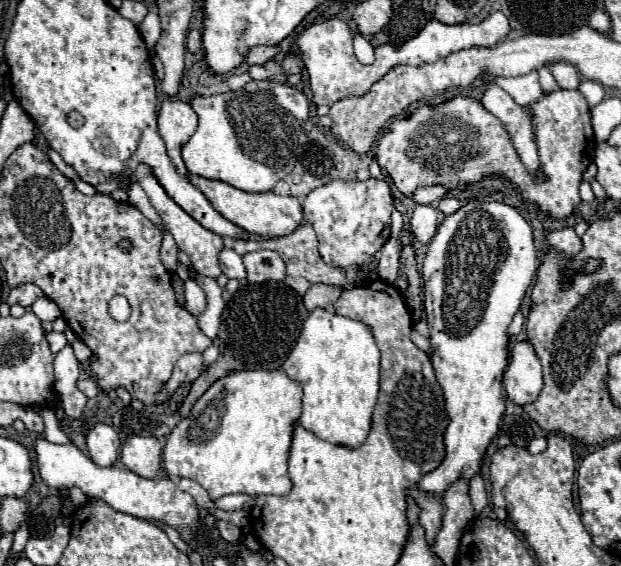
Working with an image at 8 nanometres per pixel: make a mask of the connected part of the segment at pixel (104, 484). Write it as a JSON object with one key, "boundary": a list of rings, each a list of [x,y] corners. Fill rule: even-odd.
{"boundary":[[[38,439],[34,445],[34,451],[38,455],[38,473],[44,479],[48,487],[56,489],[70,489],[72,485],[80,487],[86,497],[96,497],[106,501],[114,511],[128,513],[140,519],[154,519],[160,521],[166,527],[172,527],[180,533],[182,541],[192,547],[198,527],[198,507],[194,499],[180,491],[170,479],[144,479],[136,473],[122,469],[122,467],[100,467],[94,465],[90,457],[86,457],[76,445],[54,445],[46,439]]]}

